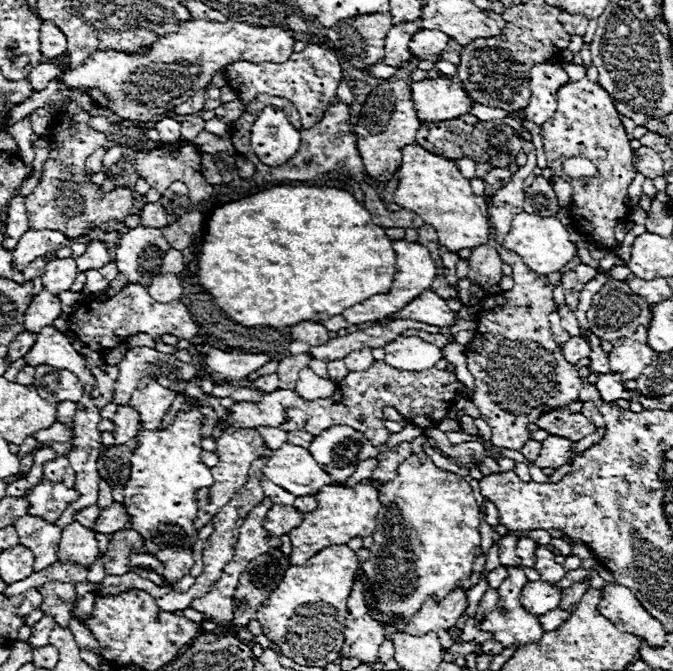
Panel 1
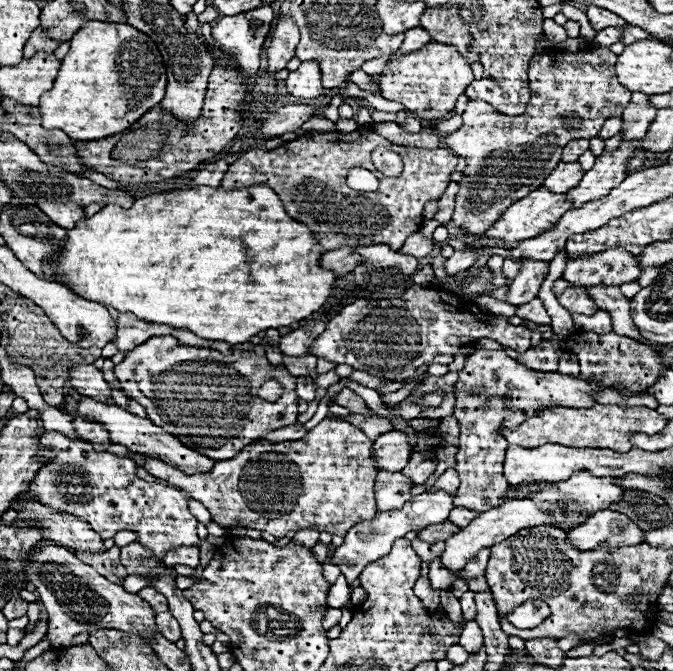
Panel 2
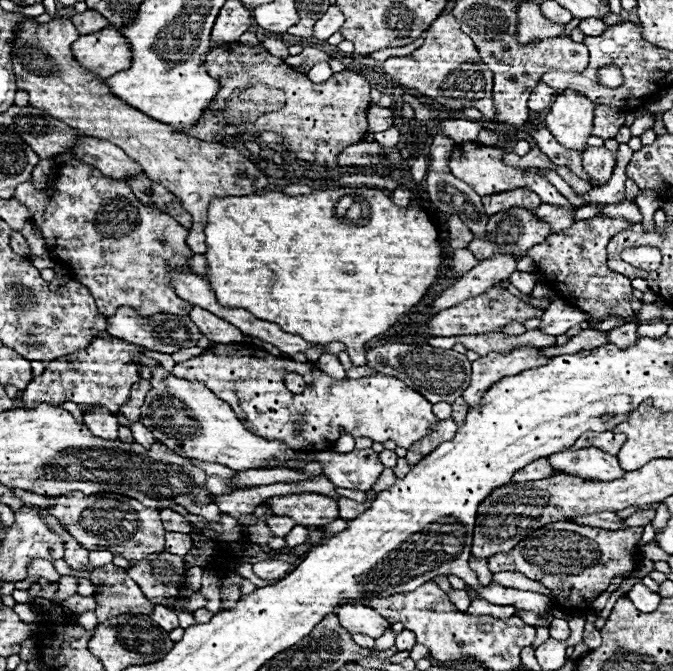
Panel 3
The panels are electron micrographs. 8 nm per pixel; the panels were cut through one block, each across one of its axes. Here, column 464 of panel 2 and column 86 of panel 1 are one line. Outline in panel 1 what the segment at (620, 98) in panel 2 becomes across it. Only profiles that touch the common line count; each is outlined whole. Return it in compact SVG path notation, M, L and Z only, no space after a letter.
M66 100L64 110L54 116L48 142L50 154L42 166L42 176L38 186L26 198L28 208L28 222L30 228L52 228L64 232L68 238L84 236L86 230L100 228L106 222L122 222L128 214L132 214L134 192L128 186L116 186L110 192L100 192L100 186L92 184L88 178L92 172L86 170L86 158L94 154L96 148L106 146L106 136L98 130L90 128L92 116L108 116L106 108L90 108L84 110L80 104Z

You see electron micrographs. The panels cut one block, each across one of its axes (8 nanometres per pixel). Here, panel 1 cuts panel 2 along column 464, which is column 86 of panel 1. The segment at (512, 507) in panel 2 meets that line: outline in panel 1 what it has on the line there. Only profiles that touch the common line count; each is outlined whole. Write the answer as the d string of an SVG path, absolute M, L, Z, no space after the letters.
M72 522L62 530L60 540L60 560L76 560L78 564L94 564L98 556L98 546L94 532L78 522Z

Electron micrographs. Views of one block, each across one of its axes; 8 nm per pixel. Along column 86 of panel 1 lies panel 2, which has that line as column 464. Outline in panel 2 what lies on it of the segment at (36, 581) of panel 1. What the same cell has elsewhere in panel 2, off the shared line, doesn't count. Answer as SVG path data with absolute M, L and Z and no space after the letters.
M482 548L472 560L468 560L468 564L464 566L462 574L466 578L474 578L474 576L484 576L486 572L486 564L490 560L490 548Z

